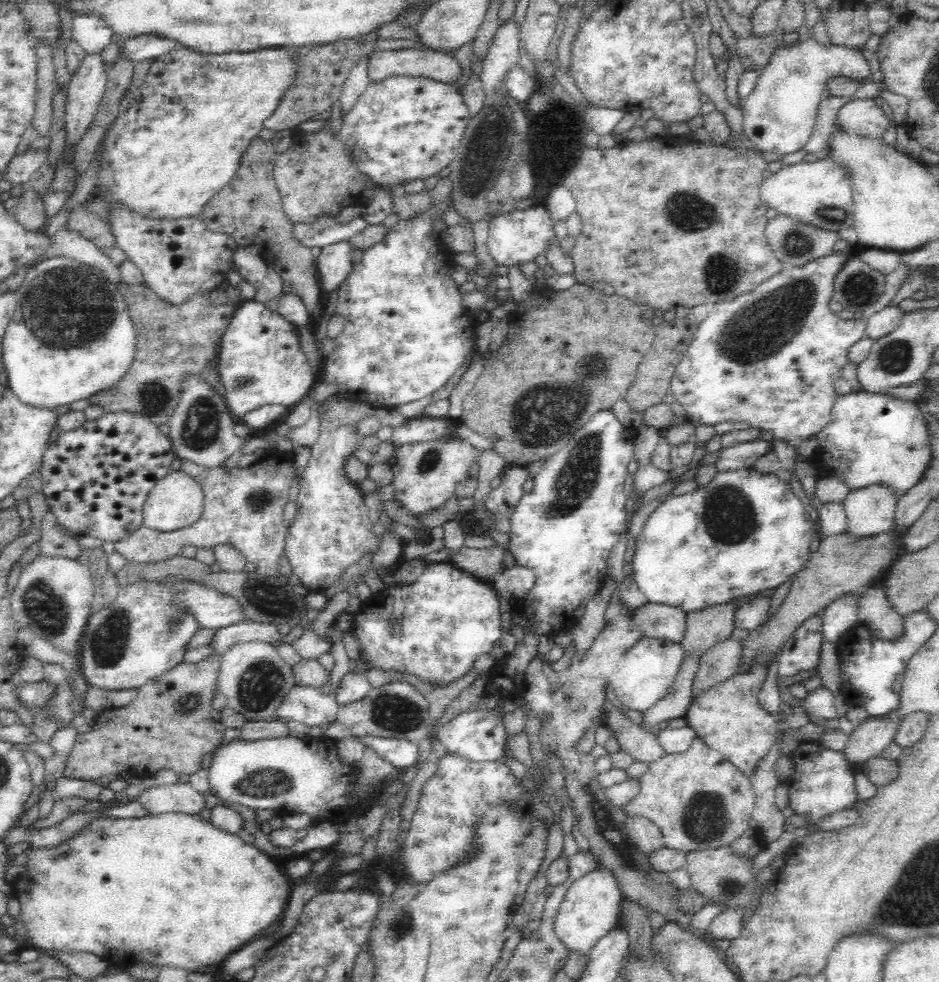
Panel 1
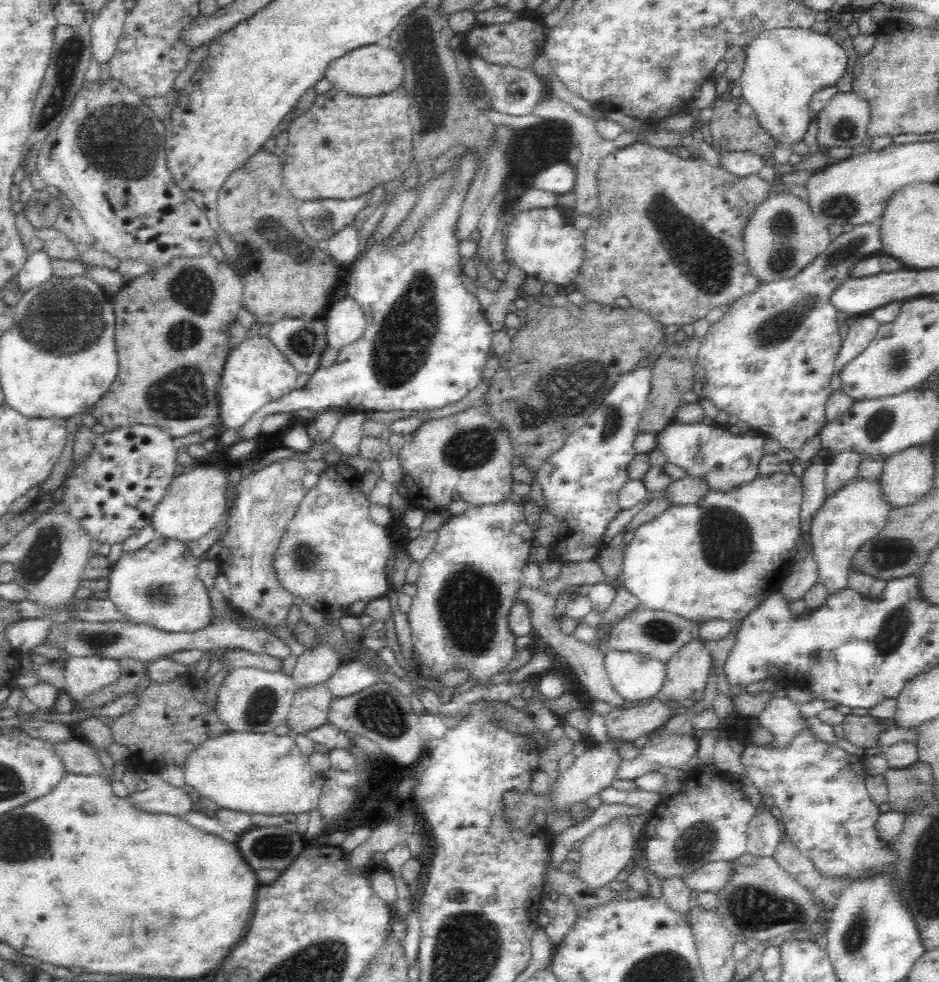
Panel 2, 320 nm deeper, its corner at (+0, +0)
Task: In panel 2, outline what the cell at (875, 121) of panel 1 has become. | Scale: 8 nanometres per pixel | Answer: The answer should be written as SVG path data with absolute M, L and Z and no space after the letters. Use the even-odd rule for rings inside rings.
M853 90L838 92L816 117L817 140L822 145L852 149L868 142L870 105Z

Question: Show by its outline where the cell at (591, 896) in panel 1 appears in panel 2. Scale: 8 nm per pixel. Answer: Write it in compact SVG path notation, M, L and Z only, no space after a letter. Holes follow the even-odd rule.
M618 818L598 828L582 841L582 845L578 848L581 857L575 874L586 887L592 889L605 888L614 883L618 874L627 868L637 844L626 821Z

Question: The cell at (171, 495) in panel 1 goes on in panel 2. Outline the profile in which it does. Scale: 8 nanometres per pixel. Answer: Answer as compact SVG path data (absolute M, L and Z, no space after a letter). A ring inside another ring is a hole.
M197 464L172 479L155 506L151 525L158 536L171 540L198 540L210 532L225 509L226 476L217 468Z

